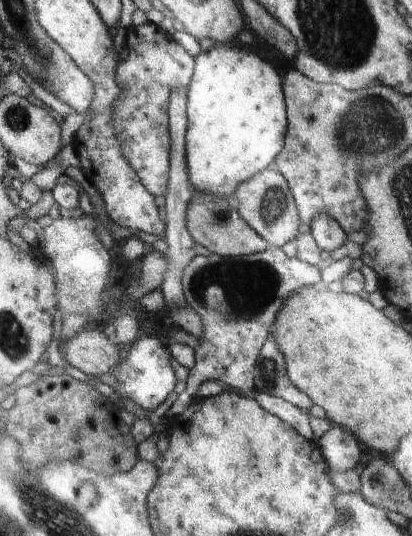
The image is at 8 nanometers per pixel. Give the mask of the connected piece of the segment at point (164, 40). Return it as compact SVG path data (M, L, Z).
M157 18L139 26L130 25L125 33L125 42L129 52L125 58L120 59L116 69L117 81L123 86L125 94L119 99L118 106L113 112L115 133L121 142L126 160L130 163L130 166L133 166L146 190L153 197L158 195L166 196L168 192L171 145L169 116L167 113L169 96L171 90L174 89L187 92L193 75L194 58L172 37L168 36L162 28L158 27Z

